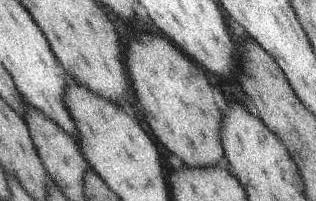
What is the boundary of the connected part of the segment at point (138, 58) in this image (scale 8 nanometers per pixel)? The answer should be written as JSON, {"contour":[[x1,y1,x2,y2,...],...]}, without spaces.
{"contour":[[136,34,136,40,130,40,125,48,133,102,142,105,154,136,188,168,225,165,220,139,223,112,216,105,206,71,169,40,154,34]]}

